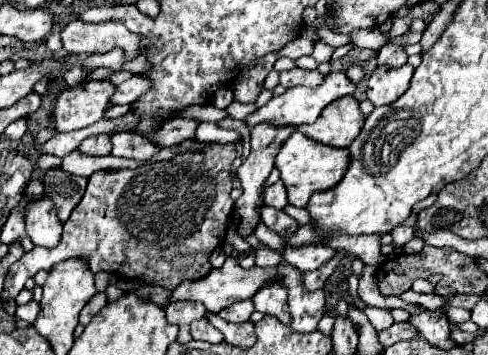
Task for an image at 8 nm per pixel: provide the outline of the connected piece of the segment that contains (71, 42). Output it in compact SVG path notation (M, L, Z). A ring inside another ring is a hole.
M72 20L60 32L62 46L72 54L94 54L94 52L110 52L114 48L122 48L126 52L126 60L136 56L140 40L136 34L128 32L126 26L118 20L106 20L88 24L84 20Z

